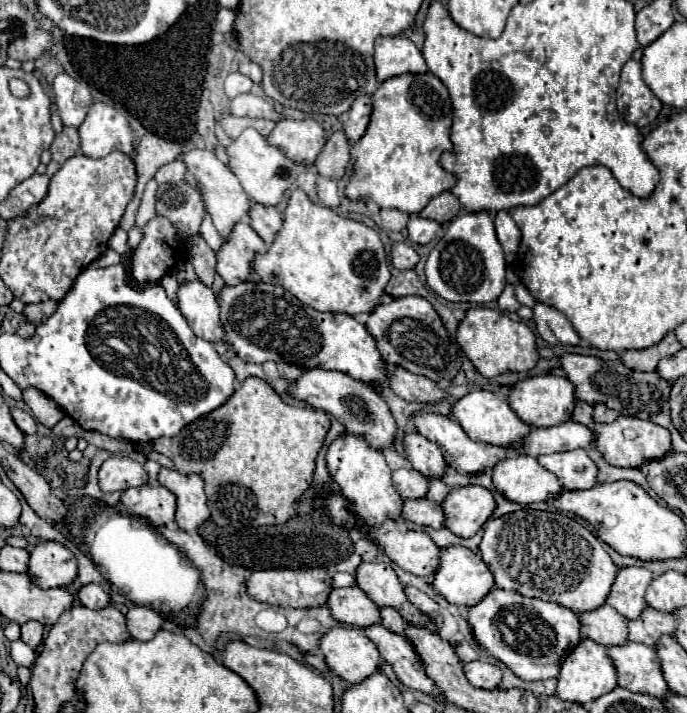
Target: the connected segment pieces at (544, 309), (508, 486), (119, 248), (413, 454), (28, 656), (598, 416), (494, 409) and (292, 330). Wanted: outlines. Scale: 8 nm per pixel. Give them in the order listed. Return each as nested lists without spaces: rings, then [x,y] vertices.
[[[535,303],[533,319],[535,319],[535,327],[537,327],[539,335],[545,341],[553,343],[553,339],[555,339],[561,345],[577,345],[579,343],[577,331],[557,309],[543,305],[543,303]]]
[[[517,455],[495,463],[493,485],[509,501],[519,505],[549,501],[561,493],[559,481],[543,469],[535,457]]]
[[[119,227],[115,233],[113,233],[113,237],[111,237],[111,241],[109,241],[109,247],[113,249],[113,251],[117,251],[119,255],[127,255],[131,249],[129,249],[129,245],[127,245],[127,233]]]
[[[409,431],[403,437],[403,449],[405,457],[411,461],[411,465],[425,477],[443,477],[447,463],[443,459],[443,453],[435,443],[431,443],[427,437],[419,435],[417,431]]]
[[[21,639],[11,643],[11,659],[15,661],[15,665],[25,665],[31,667],[35,663],[35,651],[31,647],[27,647]]]
[[[595,405],[595,413],[593,413],[593,419],[597,423],[611,423],[619,417],[619,411],[615,409],[609,409],[607,405]]]
[[[471,391],[465,397],[453,401],[451,403],[451,415],[471,439],[491,443],[491,445],[499,445],[499,447],[511,447],[513,443],[523,441],[523,435],[527,435],[527,431],[531,429],[511,411],[509,403],[493,391]]]
[[[243,281],[235,287],[225,285],[219,291],[217,301],[221,307],[219,317],[225,341],[243,361],[285,361],[299,369],[323,367],[347,373],[367,385],[385,383],[387,379],[387,371],[383,371],[385,361],[375,347],[375,339],[371,339],[365,325],[347,313],[317,311],[299,303],[299,299],[283,287],[263,281]]]

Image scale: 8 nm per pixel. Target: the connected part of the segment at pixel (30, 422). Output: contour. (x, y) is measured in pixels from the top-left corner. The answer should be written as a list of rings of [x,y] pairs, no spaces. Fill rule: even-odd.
[[[13,407],[11,409],[11,415],[13,415],[13,421],[17,423],[17,427],[23,431],[23,433],[35,433],[37,431],[37,421],[27,413],[27,411],[23,411],[23,409],[19,409],[19,407]]]

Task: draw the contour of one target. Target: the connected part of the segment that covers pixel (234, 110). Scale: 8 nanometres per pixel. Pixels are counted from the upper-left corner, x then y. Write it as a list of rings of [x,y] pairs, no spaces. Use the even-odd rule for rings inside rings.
[[[245,93],[245,95],[231,99],[227,109],[235,117],[265,117],[265,119],[271,119],[271,121],[283,119],[283,115],[279,115],[273,109],[273,105],[269,101],[265,101],[265,97],[259,97],[259,95],[253,95],[253,93]]]

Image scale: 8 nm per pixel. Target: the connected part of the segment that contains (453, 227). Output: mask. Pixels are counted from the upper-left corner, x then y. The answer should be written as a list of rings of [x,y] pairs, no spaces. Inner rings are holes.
[[[487,211],[467,213],[453,219],[443,239],[433,247],[425,263],[427,285],[447,301],[487,303],[495,301],[505,287],[505,255],[495,235],[495,223]]]

